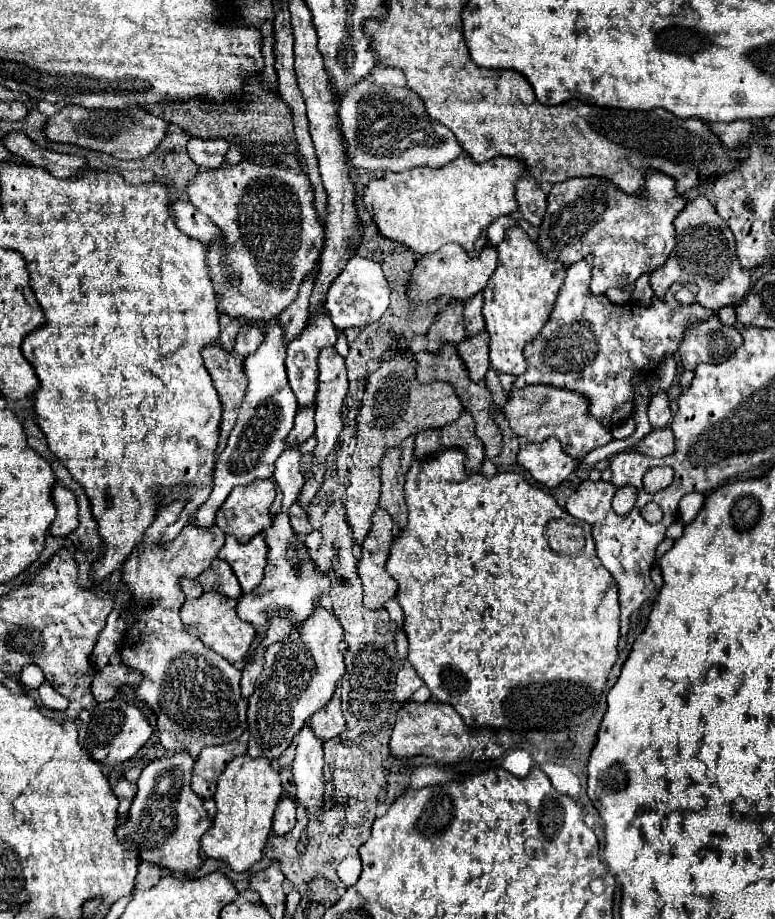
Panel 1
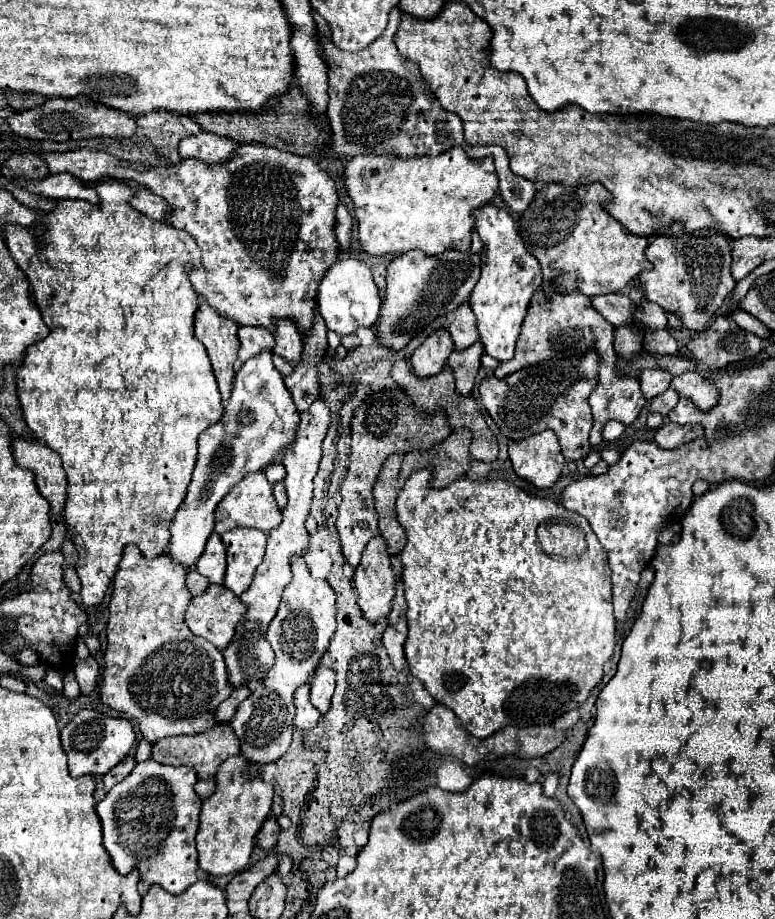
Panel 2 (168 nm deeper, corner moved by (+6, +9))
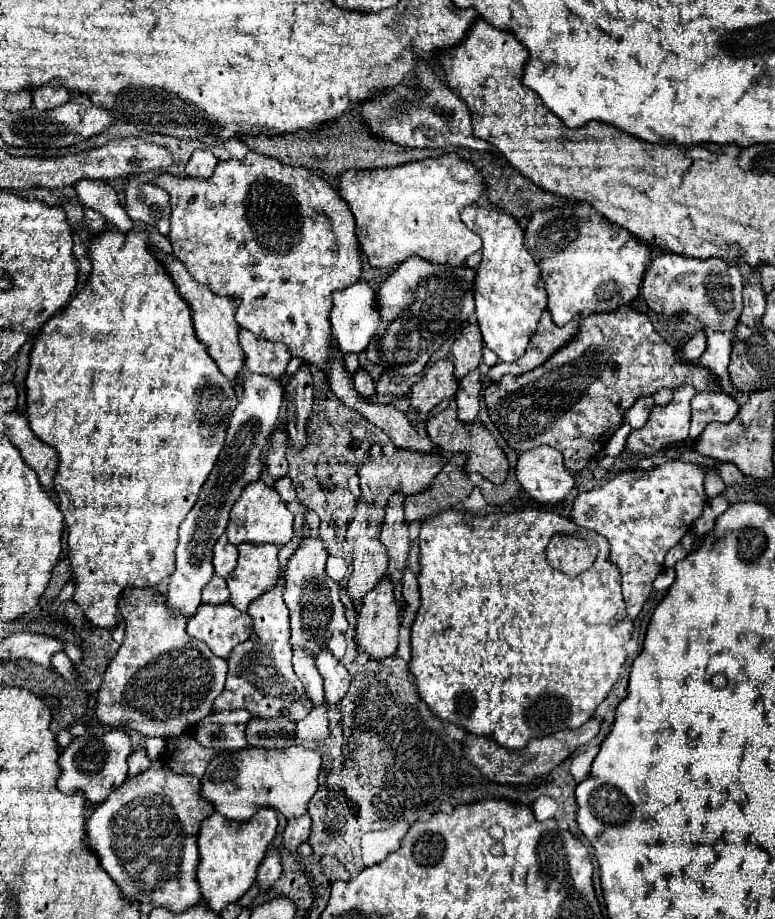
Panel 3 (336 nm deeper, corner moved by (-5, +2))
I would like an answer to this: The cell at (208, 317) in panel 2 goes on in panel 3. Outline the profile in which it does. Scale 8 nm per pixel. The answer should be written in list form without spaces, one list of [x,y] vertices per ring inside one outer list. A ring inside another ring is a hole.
[[[164,257],[162,259],[170,277],[174,279],[174,283],[178,285],[178,291],[182,293],[182,297],[190,303],[190,309],[192,309],[192,317],[194,317],[194,329],[196,329],[196,337],[200,341],[204,341],[208,345],[208,353],[210,357],[218,363],[220,367],[220,373],[228,379],[228,381],[236,381],[236,377],[240,377],[240,373],[244,371],[244,351],[242,351],[242,345],[238,341],[238,325],[236,325],[236,319],[234,319],[234,311],[236,311],[236,305],[232,299],[222,299],[218,295],[214,295],[208,287],[204,287],[202,283],[198,283],[186,269],[184,265],[174,257]]]

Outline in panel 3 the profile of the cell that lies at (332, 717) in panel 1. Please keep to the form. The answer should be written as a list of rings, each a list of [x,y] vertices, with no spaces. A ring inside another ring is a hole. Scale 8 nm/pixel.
[[[322,649],[316,655],[316,667],[324,679],[324,697],[328,705],[338,705],[350,685],[350,673],[346,667],[328,651]]]

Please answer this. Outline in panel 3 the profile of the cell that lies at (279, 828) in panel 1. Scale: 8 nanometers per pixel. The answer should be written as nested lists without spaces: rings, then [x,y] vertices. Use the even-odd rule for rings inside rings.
[[[276,847],[270,849],[270,853],[264,857],[258,869],[258,883],[260,889],[268,889],[276,883],[276,879],[282,875],[282,861],[280,861],[280,851]]]

